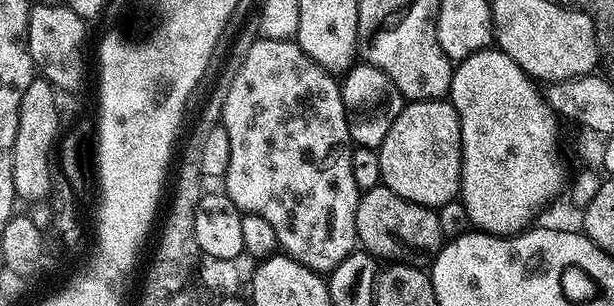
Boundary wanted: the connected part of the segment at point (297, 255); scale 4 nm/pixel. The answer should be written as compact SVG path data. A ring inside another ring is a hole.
M259 37L246 50L246 55L242 58L242 63L238 66L238 71L234 74L234 79L230 82L230 87L226 90L226 99L222 102L222 118L220 124L228 132L228 144L232 144L232 157L228 159L228 172L224 179L224 192L236 204L236 208L243 214L255 214L264 216L268 224L276 232L276 240L279 247L284 251L287 258L294 258L300 264L307 266L309 270L314 270L323 276L329 275L342 260L352 253L358 246L356 236L356 208L360 191L356 184L356 179L352 177L352 152L354 146L350 141L350 129L346 119L346 109L342 99L342 87L336 81L335 75L325 70L322 66L317 66L315 62L307 56L298 46L297 41L284 39L266 39Z

